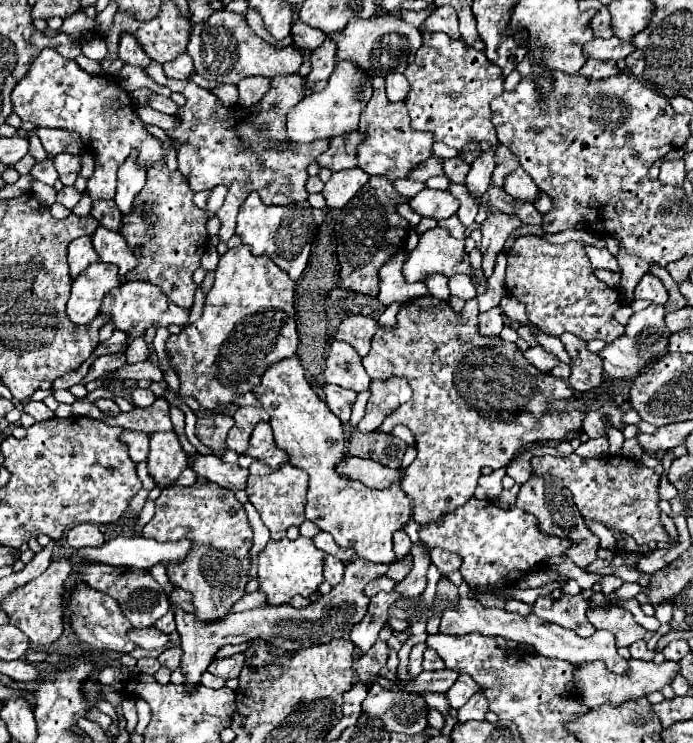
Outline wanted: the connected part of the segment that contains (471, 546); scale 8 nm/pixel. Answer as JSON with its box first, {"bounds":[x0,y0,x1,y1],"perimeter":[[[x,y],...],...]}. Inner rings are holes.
{"bounds":[420,498,572,592],"perimeter":[[[470,498],[458,510],[444,514],[440,522],[422,526],[420,540],[428,548],[438,546],[456,552],[462,558],[460,574],[474,592],[500,592],[524,578],[526,572],[544,570],[550,558],[562,556],[566,548],[572,546],[568,538],[544,534],[538,528],[534,514],[528,514],[520,508],[504,510],[492,500],[478,498]]]}

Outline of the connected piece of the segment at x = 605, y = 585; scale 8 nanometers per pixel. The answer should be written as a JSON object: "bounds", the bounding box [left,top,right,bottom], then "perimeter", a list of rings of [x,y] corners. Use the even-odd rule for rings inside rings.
{"bounds":[601,575,623,595],"perimeter":[[[613,575],[604,576],[602,577],[601,581],[601,586],[602,586],[601,592],[605,595],[608,595],[611,592],[620,588],[622,584],[623,580],[621,580],[618,577],[615,577]]]}

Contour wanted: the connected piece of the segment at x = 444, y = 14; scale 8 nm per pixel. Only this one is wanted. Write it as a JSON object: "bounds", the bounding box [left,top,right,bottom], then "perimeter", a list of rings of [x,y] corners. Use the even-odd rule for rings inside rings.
{"bounds":[424,6,460,40],"perimeter":[[[440,6],[436,8],[424,22],[428,32],[444,32],[448,34],[452,40],[460,40],[460,32],[458,32],[458,16],[454,12],[452,6]]]}

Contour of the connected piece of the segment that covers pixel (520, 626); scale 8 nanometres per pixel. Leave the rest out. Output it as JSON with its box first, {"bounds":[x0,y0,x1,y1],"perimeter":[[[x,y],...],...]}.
{"bounds":[440,598,630,674],"perimeter":[[[466,598],[466,604],[456,604],[456,606],[446,608],[444,614],[442,614],[440,632],[450,634],[450,636],[464,636],[464,634],[470,634],[470,632],[478,632],[478,634],[484,634],[484,636],[502,636],[504,640],[512,640],[512,642],[518,642],[518,644],[530,644],[530,646],[534,646],[534,650],[538,654],[542,654],[546,658],[558,658],[558,660],[566,660],[570,664],[600,660],[614,674],[628,672],[628,668],[630,668],[628,660],[618,656],[614,636],[608,630],[600,630],[600,632],[594,632],[588,638],[580,638],[574,630],[562,628],[558,624],[542,622],[542,618],[536,618],[534,614],[518,616],[518,614],[512,614],[512,612],[506,612],[506,610],[500,610],[500,608],[484,608],[474,598]]]}

